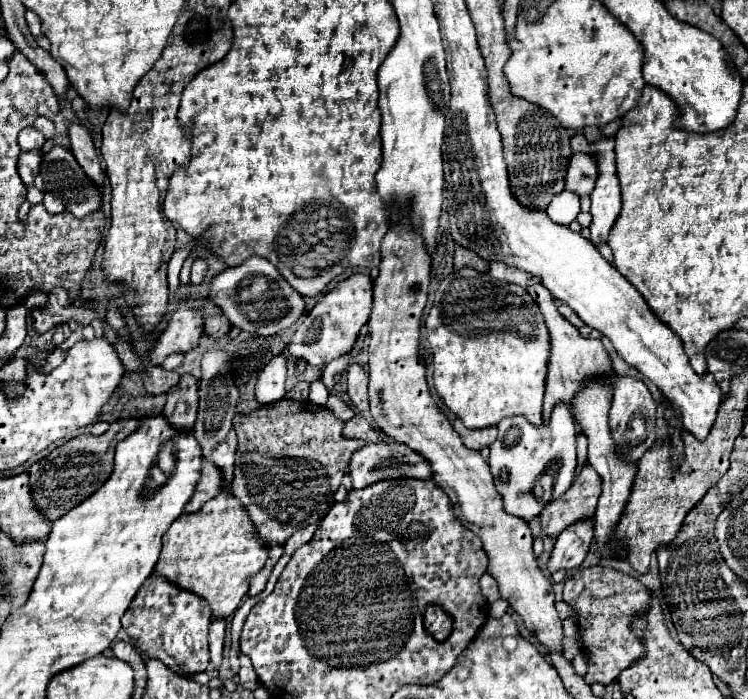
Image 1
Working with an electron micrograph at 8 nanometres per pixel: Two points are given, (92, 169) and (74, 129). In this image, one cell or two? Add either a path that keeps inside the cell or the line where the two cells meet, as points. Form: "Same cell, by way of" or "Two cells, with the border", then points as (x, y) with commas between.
Same cell, by way of (84, 162)

